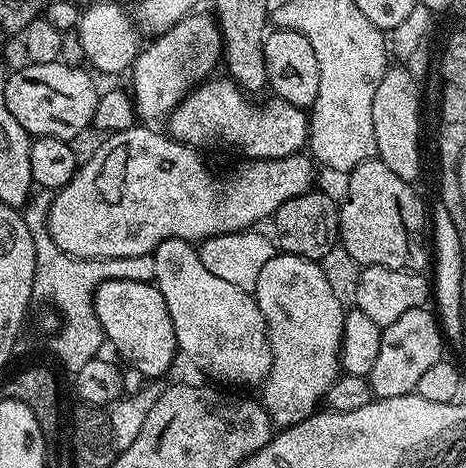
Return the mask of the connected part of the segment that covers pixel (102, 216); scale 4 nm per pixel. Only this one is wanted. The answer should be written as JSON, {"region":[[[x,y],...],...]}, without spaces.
{"region":[[[135,124],[129,126],[126,130],[115,130],[107,133],[106,138],[94,151],[90,154],[90,159],[83,161],[78,167],[78,171],[72,176],[72,180],[68,180],[68,184],[62,190],[57,191],[50,205],[50,211],[46,217],[48,224],[48,232],[52,236],[52,240],[56,240],[56,244],[64,252],[68,252],[77,258],[119,258],[120,256],[144,256],[145,254],[153,254],[154,250],[164,240],[169,238],[179,238],[193,244],[201,243],[207,238],[214,238],[218,234],[235,234],[238,230],[249,230],[257,227],[258,222],[273,219],[274,214],[280,208],[280,204],[284,204],[288,200],[292,200],[296,196],[306,194],[315,185],[314,170],[316,166],[313,161],[305,153],[299,152],[292,156],[280,156],[279,158],[255,158],[253,160],[243,161],[243,166],[238,166],[226,179],[221,182],[216,175],[210,174],[210,170],[206,167],[206,162],[201,158],[199,151],[195,147],[187,146],[185,142],[177,142],[171,138],[169,133],[162,134],[158,128],[151,128],[146,124]]]}

